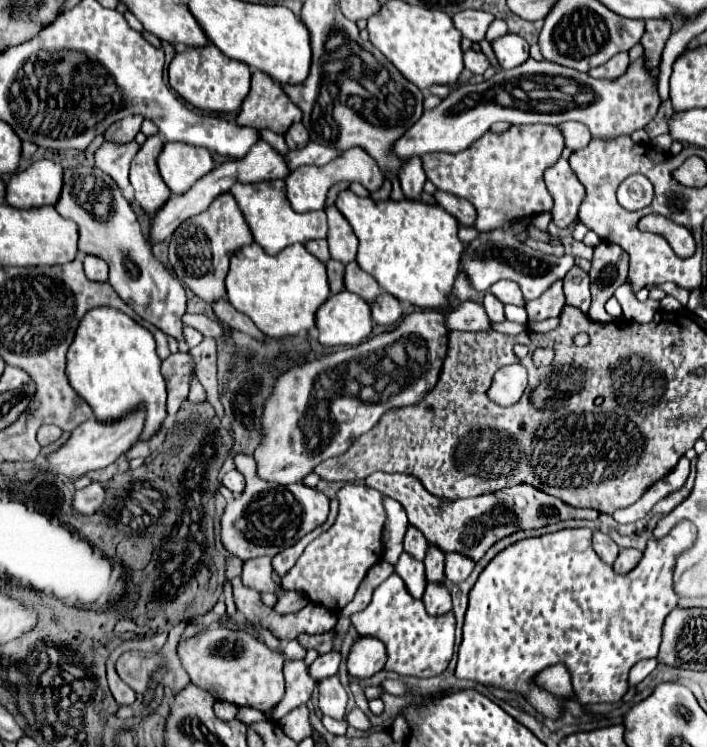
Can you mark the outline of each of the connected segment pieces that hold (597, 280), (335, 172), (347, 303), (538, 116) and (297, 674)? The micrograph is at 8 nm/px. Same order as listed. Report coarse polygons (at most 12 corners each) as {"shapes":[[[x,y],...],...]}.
{"shapes":[[[602,241],[590,269],[592,307],[604,305],[628,277],[628,253]],[[352,147],[328,165],[302,165],[286,177],[294,211],[322,209],[340,181],[380,189],[384,173]],[[350,291],[316,315],[324,347],[360,345],[372,333],[370,305]],[[642,57],[616,81],[528,59],[458,85],[394,143],[458,153],[496,121],[630,135],[660,97]],[[286,661],[286,695],[266,715],[278,721],[312,697],[316,681],[304,661]]]}

